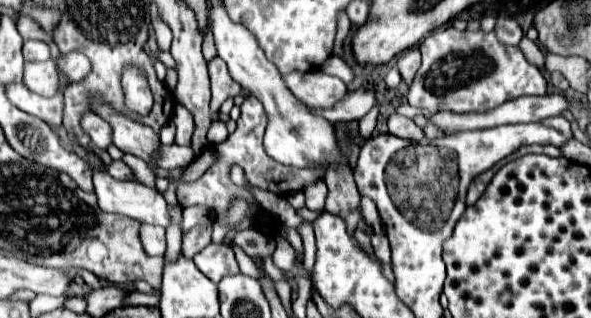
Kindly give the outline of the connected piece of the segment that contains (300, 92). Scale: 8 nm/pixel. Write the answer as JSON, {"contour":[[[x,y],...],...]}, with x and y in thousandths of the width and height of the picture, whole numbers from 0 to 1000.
{"contour":[[[543,223],[489,230],[479,248],[503,311],[540,343],[563,336],[584,305],[587,286],[587,267],[574,242],[560,242]]]}

